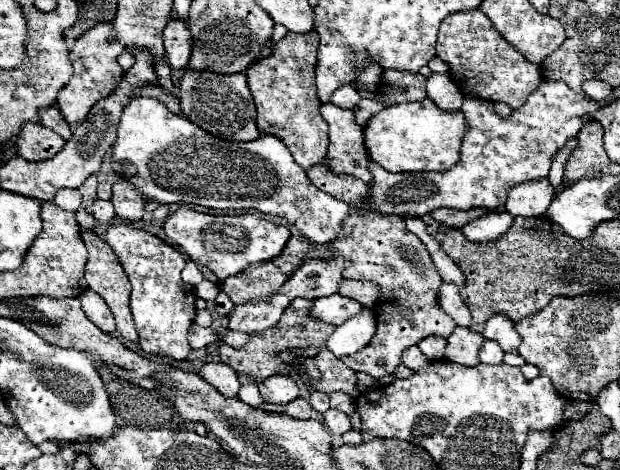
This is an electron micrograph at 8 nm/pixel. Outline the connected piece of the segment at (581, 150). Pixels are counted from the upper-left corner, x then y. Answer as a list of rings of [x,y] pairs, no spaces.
[[[586,124],[578,134],[578,144],[566,160],[566,186],[582,178],[596,178],[596,142],[602,142],[602,126]]]

